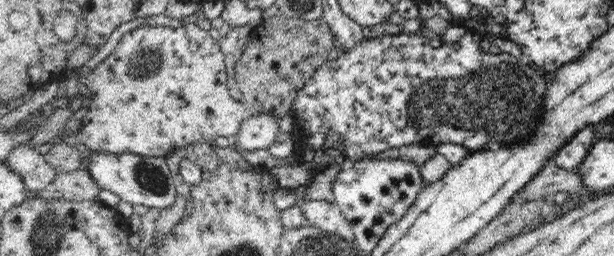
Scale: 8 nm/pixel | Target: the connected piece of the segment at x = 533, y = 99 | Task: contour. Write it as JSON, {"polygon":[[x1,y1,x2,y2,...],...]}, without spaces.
{"polygon":[[466,30,464,36,456,42,444,43,440,47,432,47,427,38,419,36,417,33,384,34,373,39,366,38,356,44,350,52,339,55,335,61,326,61,321,64,308,79,308,82,300,88,295,100,297,128,302,128,304,132,309,132,305,137,297,140,296,155,300,164,297,166,274,167,270,170,272,179,276,181,276,186,294,189,300,185,307,185,314,182,314,174,321,168,338,163,348,165,362,159,368,159,371,153,384,152,392,148,396,150,400,146,422,144,424,147,435,146,442,143,454,143,464,146,470,152,494,150,503,142,506,149,516,147,517,144,526,144,534,132,538,131,540,124,544,122,545,99,549,90,550,82,547,81,541,72,525,56,517,58,508,53,492,54,484,51,480,46,481,35,473,30]]}

